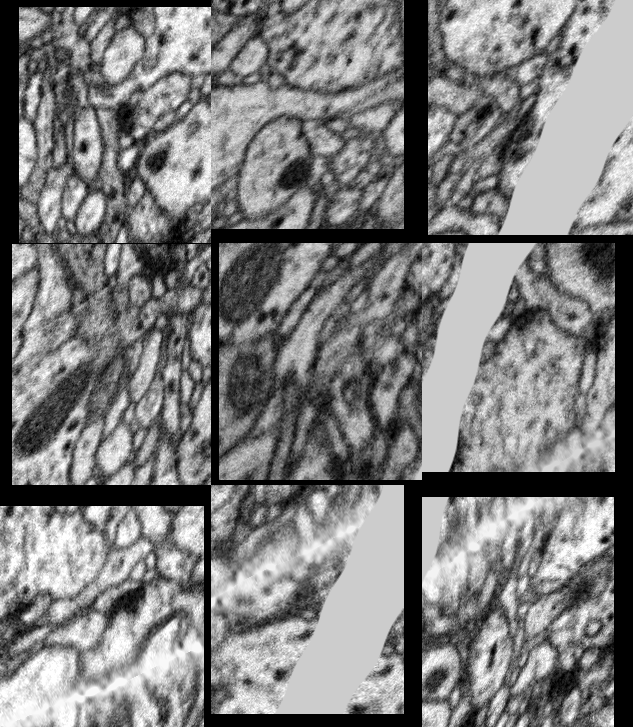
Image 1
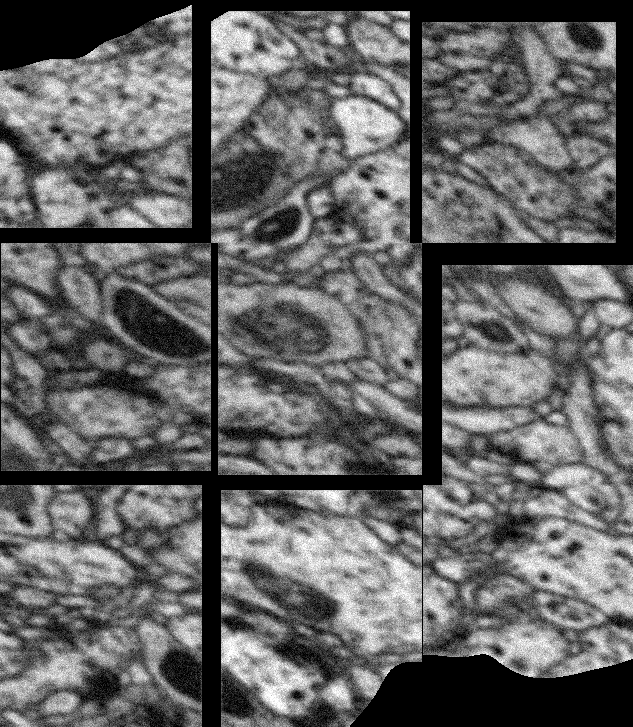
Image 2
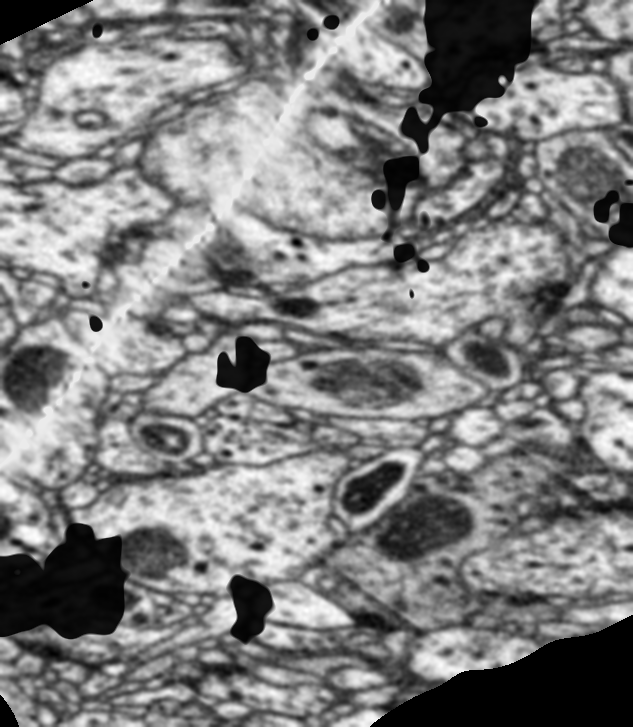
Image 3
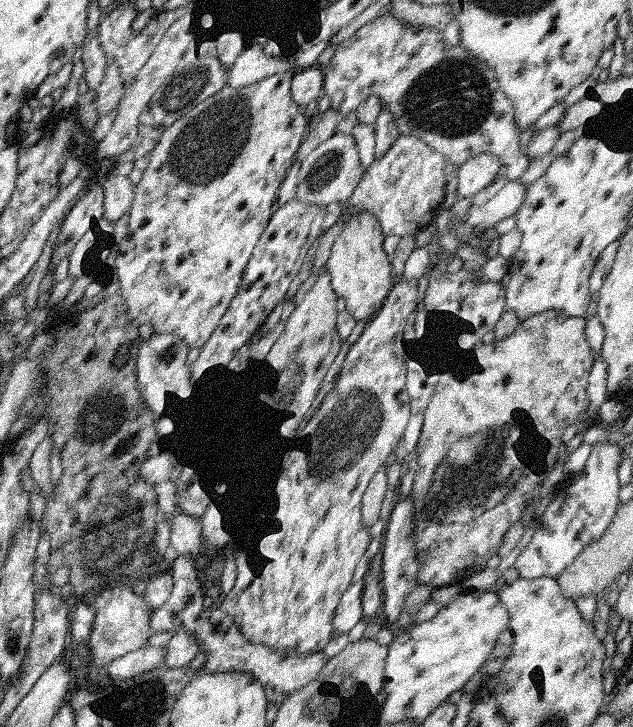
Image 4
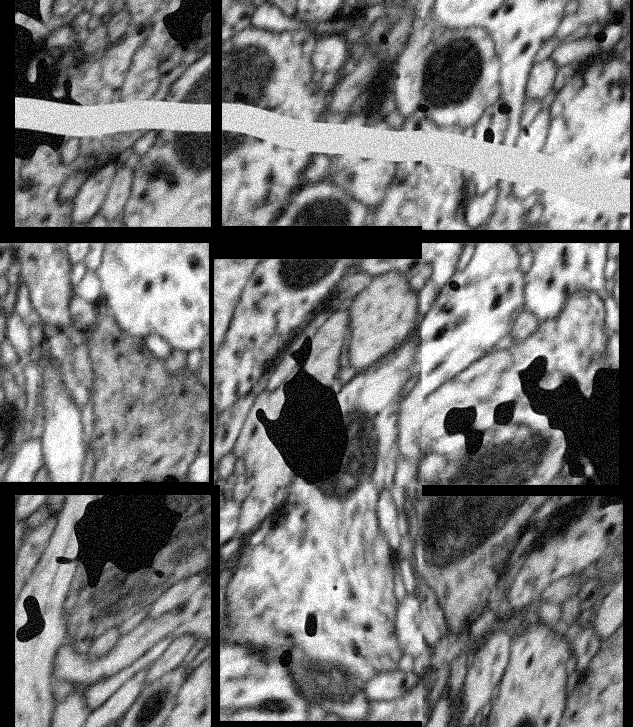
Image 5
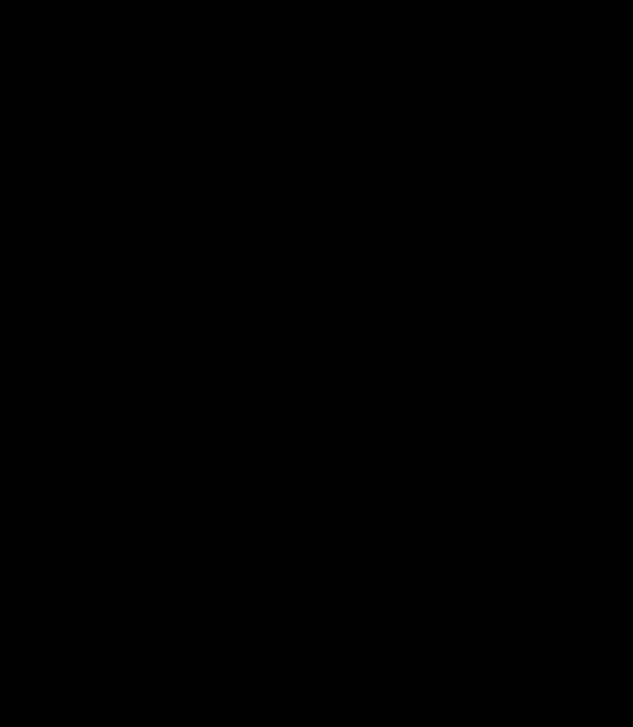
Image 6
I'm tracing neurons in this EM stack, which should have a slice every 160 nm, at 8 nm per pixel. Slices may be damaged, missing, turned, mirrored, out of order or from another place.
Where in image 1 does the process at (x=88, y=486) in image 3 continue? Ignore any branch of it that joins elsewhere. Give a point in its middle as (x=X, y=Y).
(x=254, y=56)

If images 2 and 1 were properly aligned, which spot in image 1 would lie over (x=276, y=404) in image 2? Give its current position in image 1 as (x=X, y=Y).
(x=333, y=412)

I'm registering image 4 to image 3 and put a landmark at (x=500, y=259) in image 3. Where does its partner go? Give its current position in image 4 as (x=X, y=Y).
(x=319, y=565)

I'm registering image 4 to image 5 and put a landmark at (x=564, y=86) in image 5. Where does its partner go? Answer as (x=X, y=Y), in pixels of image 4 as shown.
(x=573, y=152)

